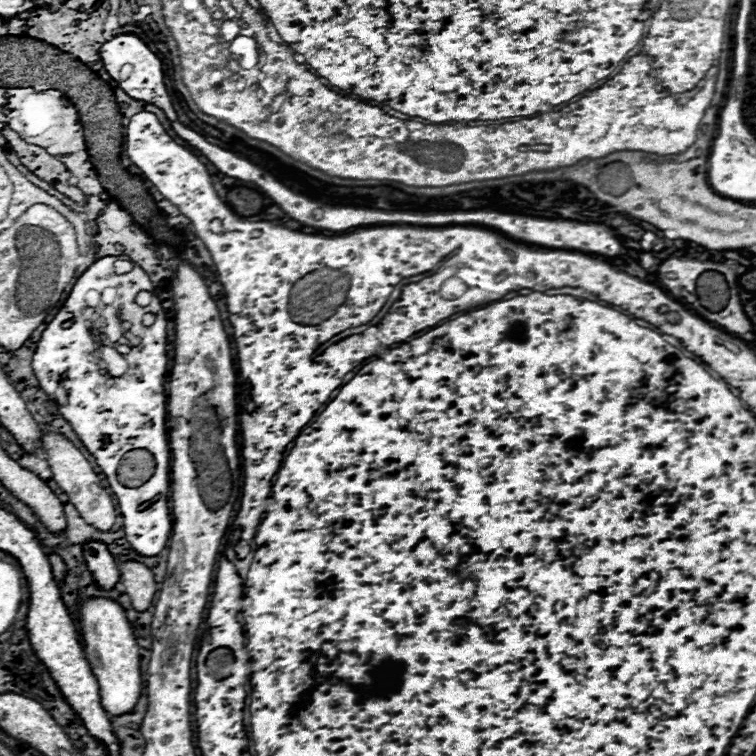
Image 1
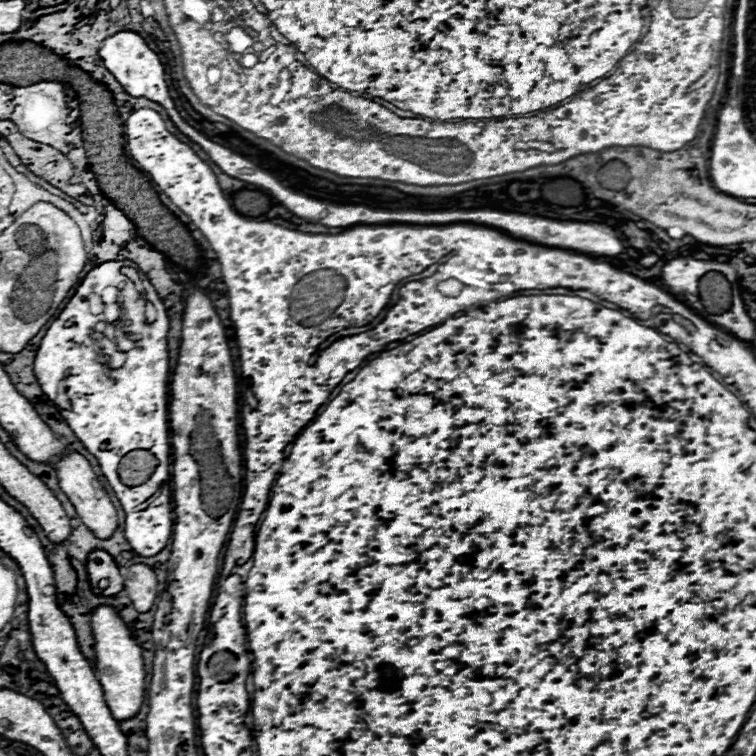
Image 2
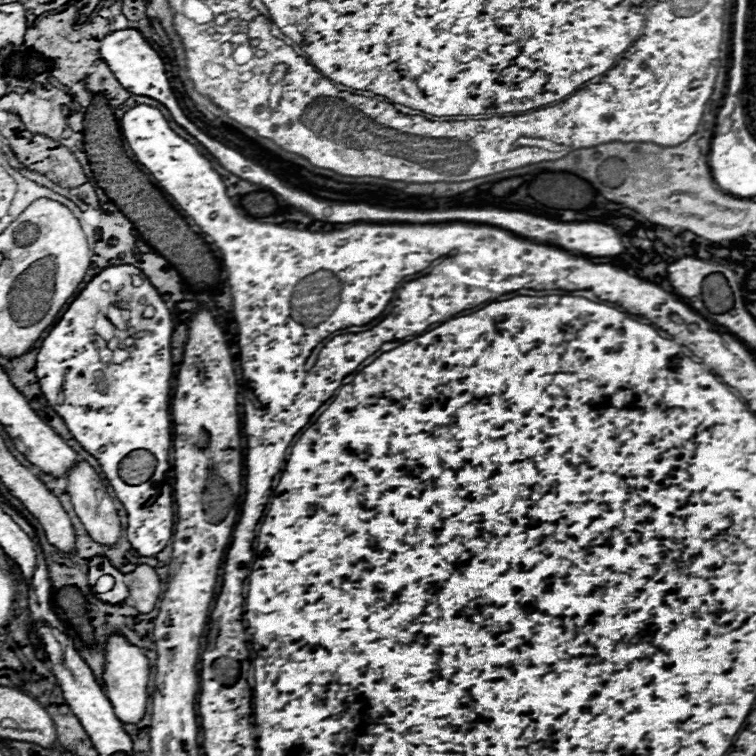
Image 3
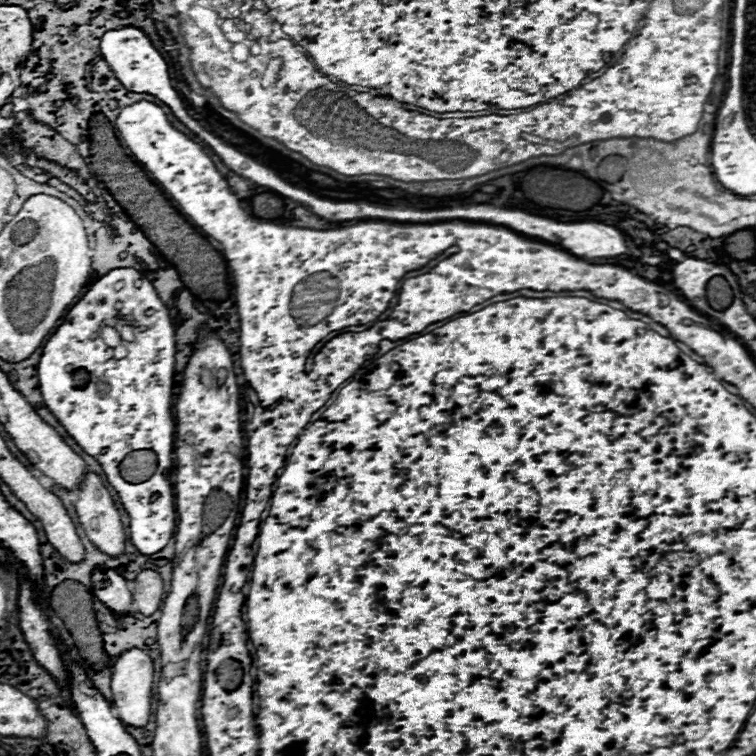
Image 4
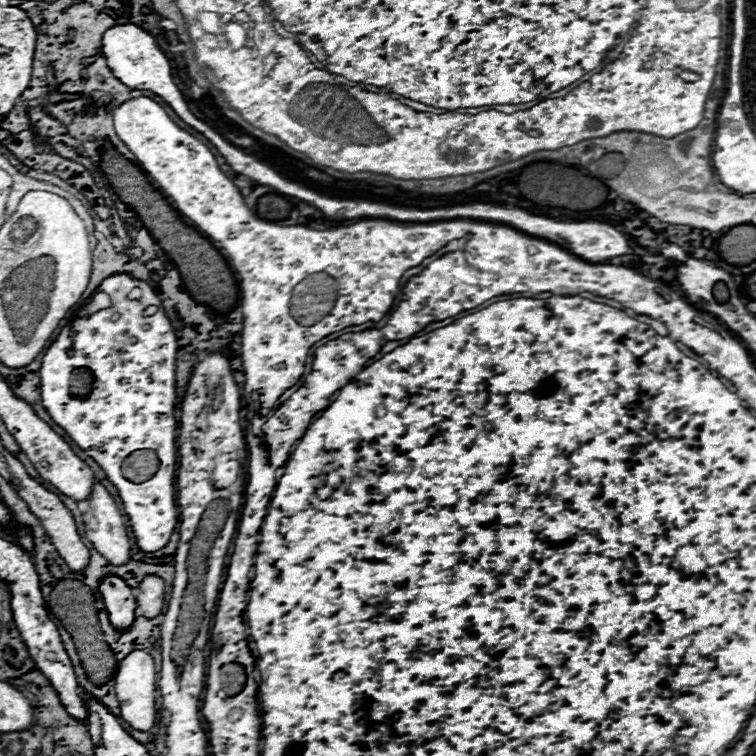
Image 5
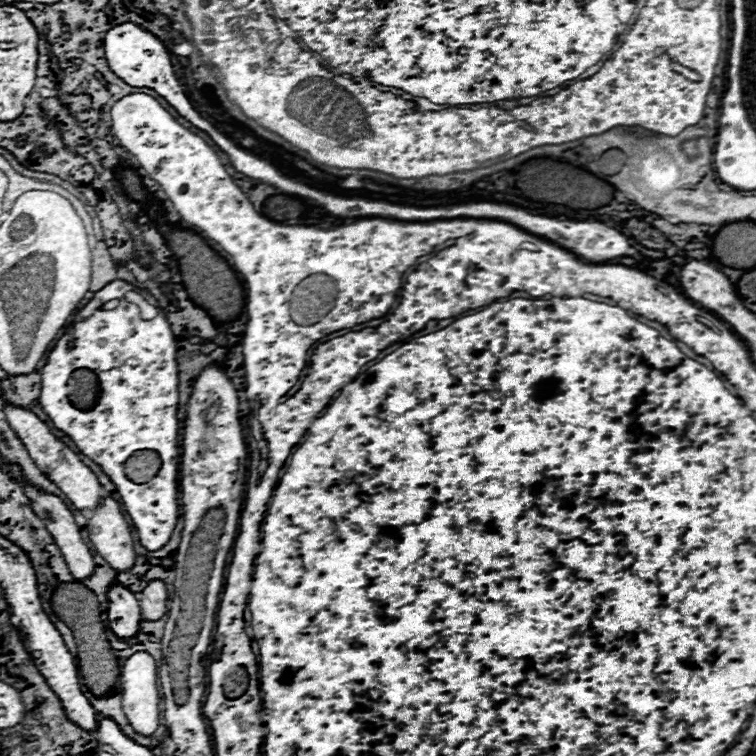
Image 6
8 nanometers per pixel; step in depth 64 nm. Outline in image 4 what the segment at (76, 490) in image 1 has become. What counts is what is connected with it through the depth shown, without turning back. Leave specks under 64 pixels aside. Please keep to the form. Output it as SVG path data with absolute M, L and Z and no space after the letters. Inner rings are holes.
M94 472L86 474L86 484L82 488L82 492L78 492L78 500L76 500L76 512L80 518L80 524L86 532L86 536L90 538L90 542L100 550L106 552L108 556L120 556L124 554L126 548L126 534L124 534L124 526L120 520L120 512L110 496L110 492L106 490L106 486L102 484L100 476Z

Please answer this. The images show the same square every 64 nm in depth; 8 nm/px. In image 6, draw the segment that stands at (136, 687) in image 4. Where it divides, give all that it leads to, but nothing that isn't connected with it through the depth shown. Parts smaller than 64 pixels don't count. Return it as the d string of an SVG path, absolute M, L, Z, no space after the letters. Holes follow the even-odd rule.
M146 652L132 654L122 666L120 688L122 688L122 706L128 722L138 734L152 736L160 726L160 710L158 710L160 692L158 692L158 670L156 670L154 658Z

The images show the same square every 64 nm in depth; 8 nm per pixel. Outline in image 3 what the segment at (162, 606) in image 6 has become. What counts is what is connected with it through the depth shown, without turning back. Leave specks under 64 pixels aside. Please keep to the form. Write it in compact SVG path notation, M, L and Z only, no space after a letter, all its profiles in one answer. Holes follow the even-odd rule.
M138 566L132 574L126 576L126 586L130 590L128 602L142 614L148 614L156 608L156 602L162 592L160 576L150 566Z

